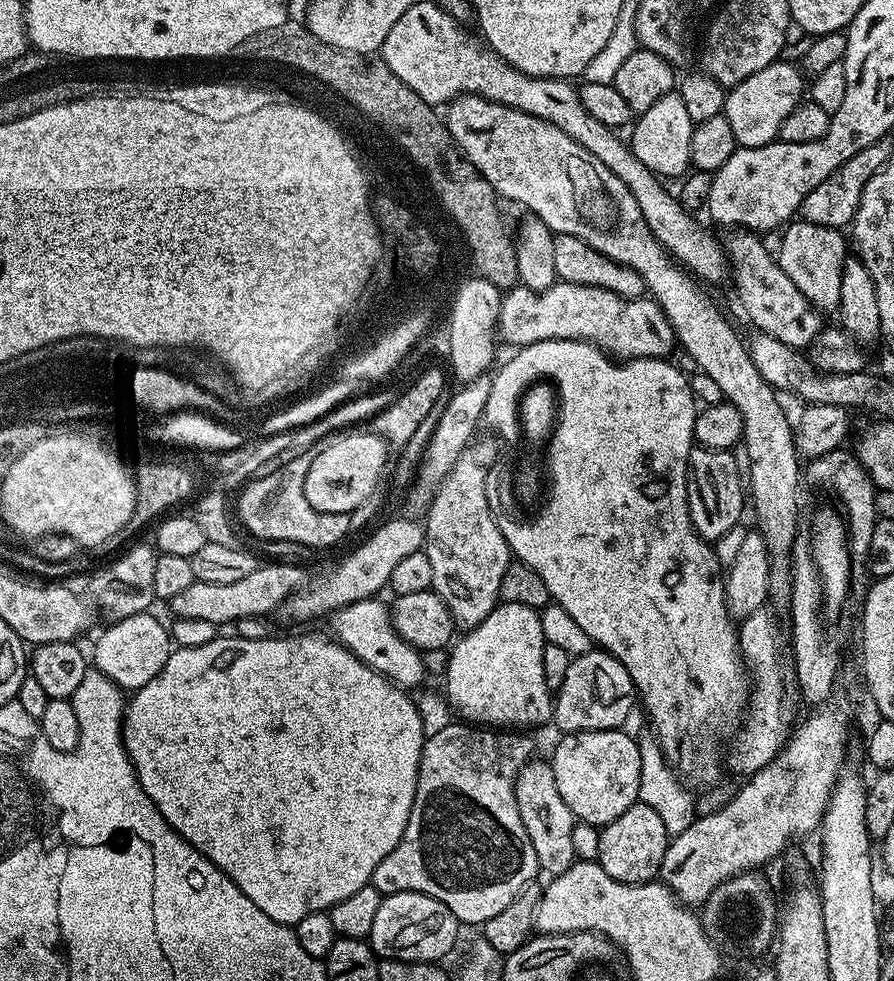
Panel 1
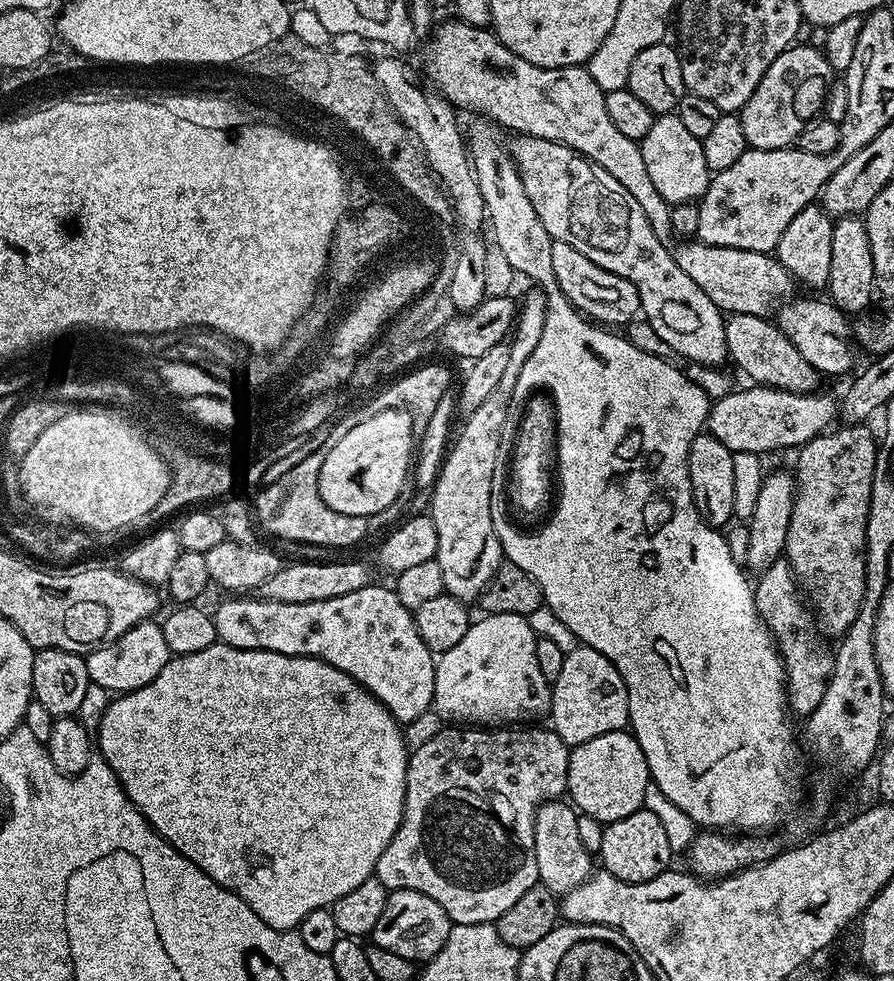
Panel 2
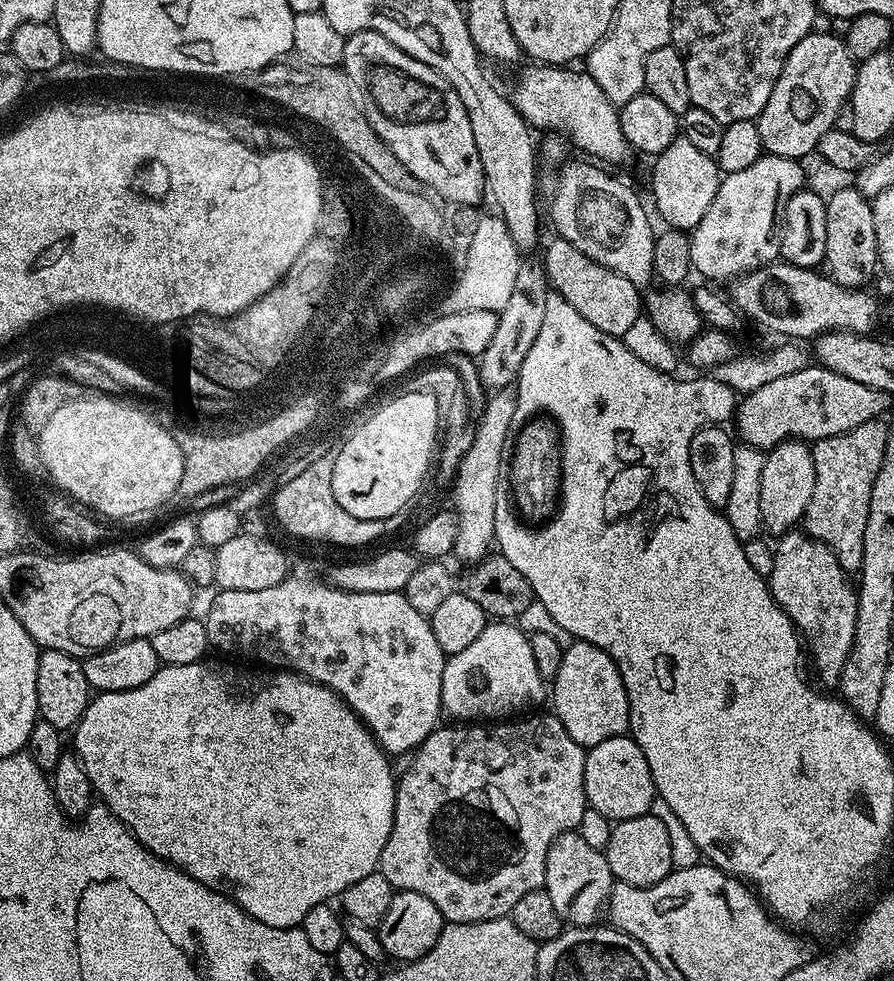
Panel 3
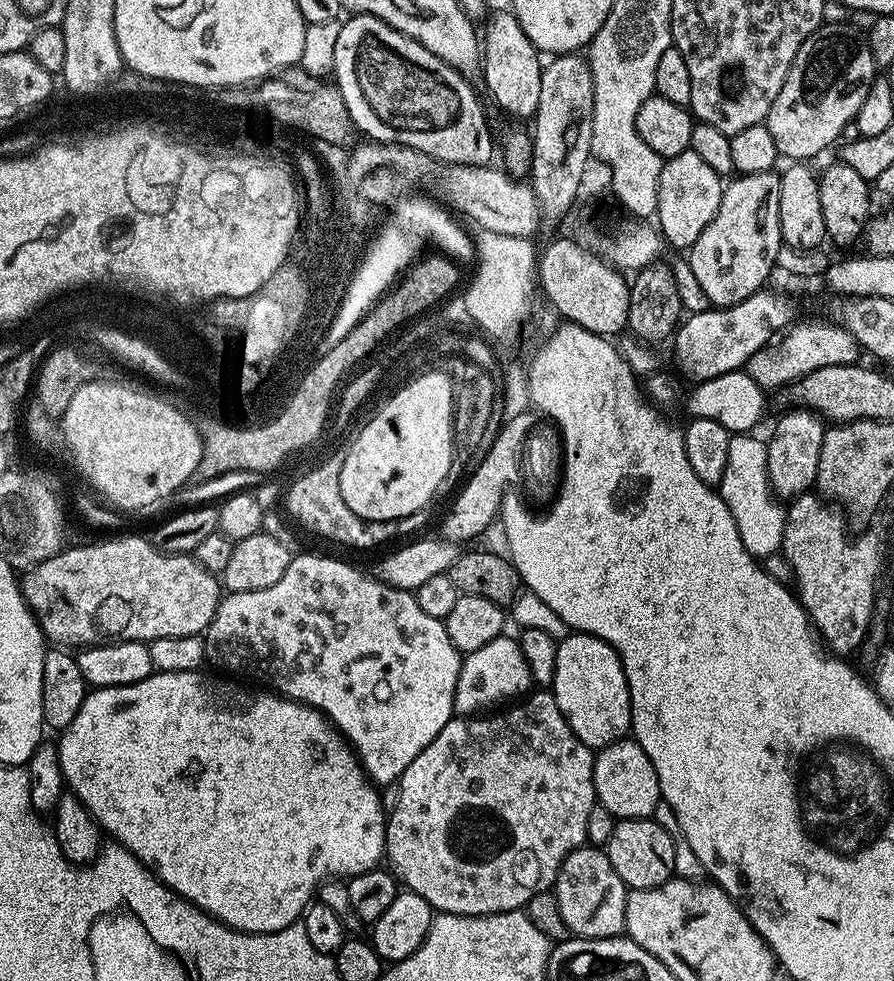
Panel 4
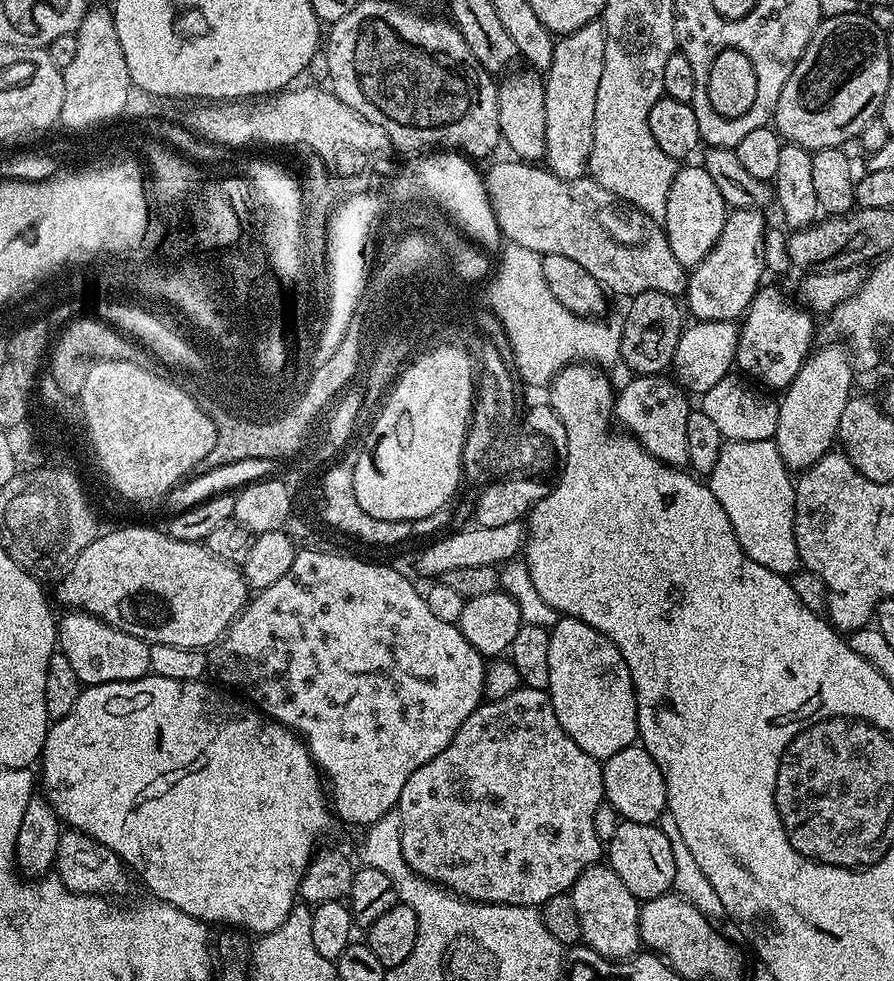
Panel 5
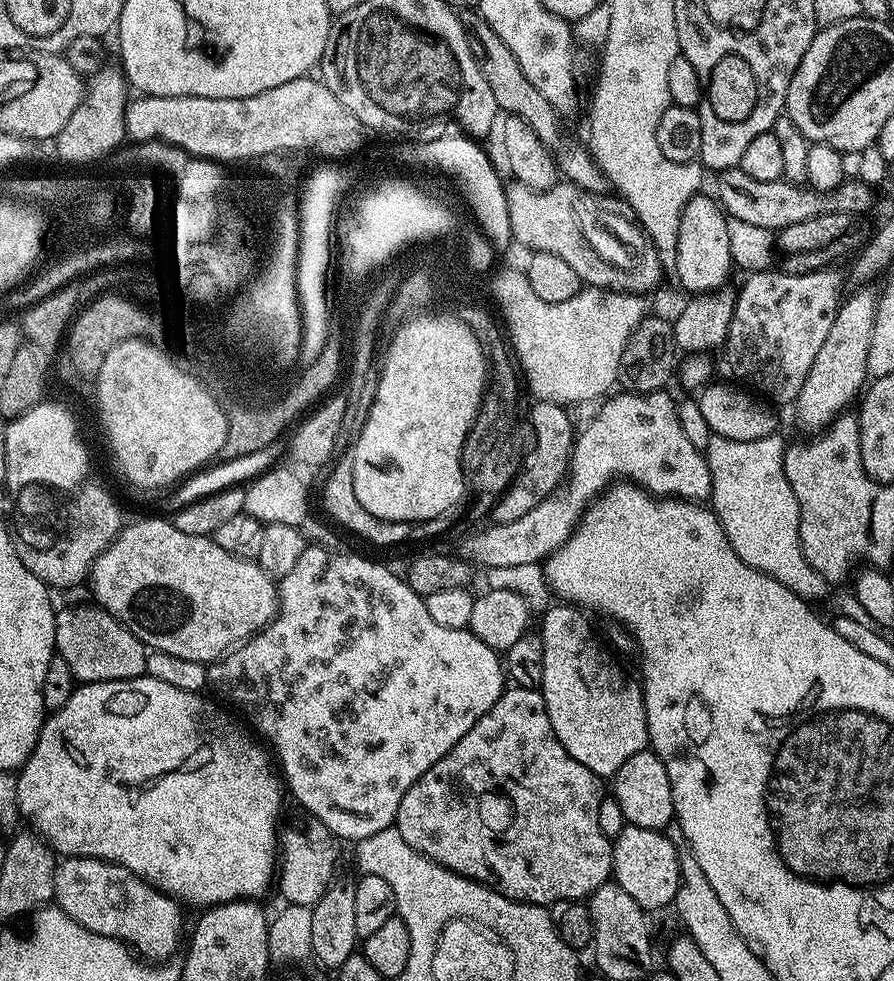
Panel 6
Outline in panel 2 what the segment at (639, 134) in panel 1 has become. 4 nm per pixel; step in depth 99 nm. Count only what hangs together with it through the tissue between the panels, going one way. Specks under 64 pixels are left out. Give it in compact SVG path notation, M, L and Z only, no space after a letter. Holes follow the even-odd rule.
M660 114L655 117L646 138L638 141L646 170L654 182L654 190L666 198L670 205L699 201L708 188L710 173L706 166L704 142L689 134L682 118L674 114Z

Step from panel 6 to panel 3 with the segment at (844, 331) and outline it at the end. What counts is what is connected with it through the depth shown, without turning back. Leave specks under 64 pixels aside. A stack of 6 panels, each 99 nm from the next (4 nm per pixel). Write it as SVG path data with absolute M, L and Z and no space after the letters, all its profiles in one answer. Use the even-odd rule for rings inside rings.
M784 440L778 446L767 449L762 466L761 493L762 498L758 498L758 510L762 510L763 531L769 532L769 537L779 538L803 521L806 506L810 506L810 494L814 494L814 458L811 447L805 441Z

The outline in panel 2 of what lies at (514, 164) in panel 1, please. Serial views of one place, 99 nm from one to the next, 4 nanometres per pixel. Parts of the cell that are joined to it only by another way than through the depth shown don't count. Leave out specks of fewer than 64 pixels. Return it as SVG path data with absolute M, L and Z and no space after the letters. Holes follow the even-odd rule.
M513 135L510 140L512 161L520 171L522 186L526 186L526 198L530 198L538 218L542 218L542 226L550 233L553 240L566 242L578 250L578 254L586 254L590 262L602 266L602 270L610 270L610 274L618 274L618 278L626 278L638 290L640 311L643 319L648 319L652 332L672 352L685 356L685 361L693 364L723 365L728 357L726 344L725 313L721 312L698 285L694 283L678 262L674 262L669 245L650 230L650 222L646 222L646 214L642 214L642 206L634 202L634 198L618 178L606 174L602 166L590 162L573 148L562 146L558 142L550 142L546 138Z

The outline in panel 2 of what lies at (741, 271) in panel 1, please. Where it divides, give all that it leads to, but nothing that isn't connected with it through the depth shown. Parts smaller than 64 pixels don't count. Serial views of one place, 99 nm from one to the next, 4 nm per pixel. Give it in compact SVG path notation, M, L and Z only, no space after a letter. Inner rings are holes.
M827 298L796 299L781 303L778 309L778 323L782 334L786 334L786 338L790 338L794 346L798 346L798 354L802 354L802 358L806 358L806 362L810 362L810 366L814 366L814 370L825 377L840 376L843 372L850 371L857 353L854 351L849 317Z

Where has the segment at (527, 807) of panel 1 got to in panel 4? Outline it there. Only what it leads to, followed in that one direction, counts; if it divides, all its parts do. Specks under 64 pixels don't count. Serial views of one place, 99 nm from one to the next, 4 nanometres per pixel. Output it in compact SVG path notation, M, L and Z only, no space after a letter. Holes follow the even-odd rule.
M596 846L575 848L562 862L554 885L558 910L566 921L569 933L582 940L625 935L628 894L629 889L625 888L622 878L618 878L618 870L610 866L607 851Z

